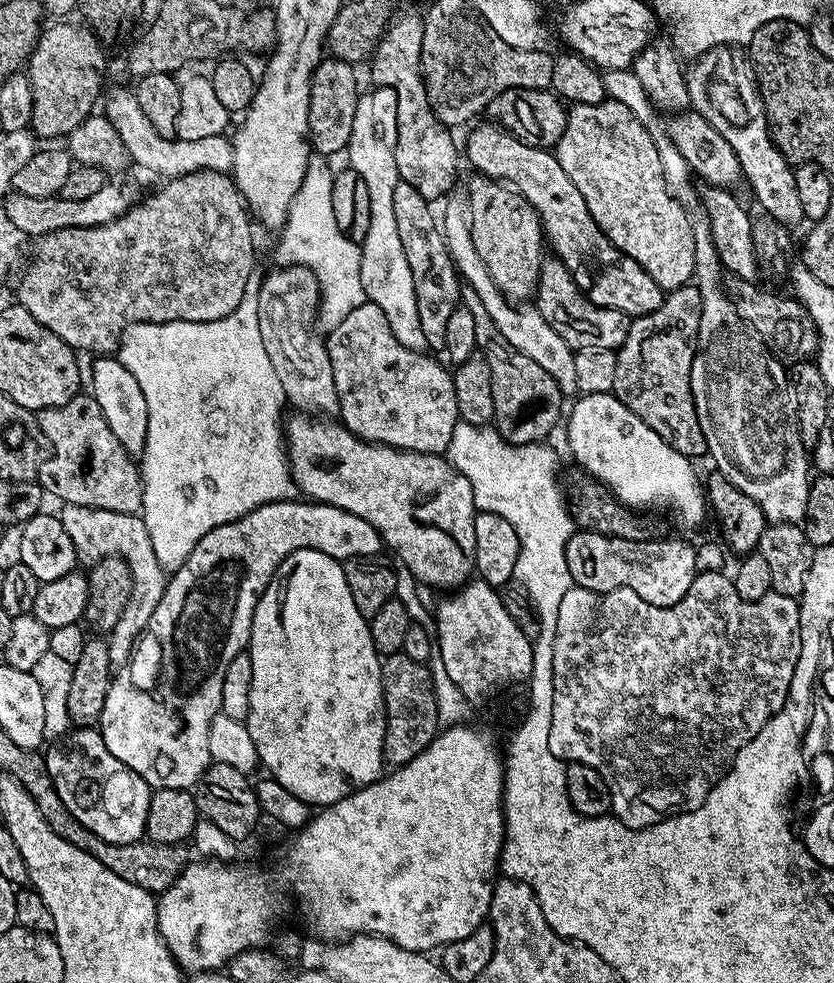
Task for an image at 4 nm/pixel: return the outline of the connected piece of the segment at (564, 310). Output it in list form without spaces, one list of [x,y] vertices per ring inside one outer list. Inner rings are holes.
[[[548,258],[540,265],[540,281],[536,284],[534,306],[562,334],[564,341],[573,348],[611,348],[619,350],[624,347],[626,334],[630,330],[632,320],[622,310],[610,310],[602,306],[594,306],[582,291],[581,285],[572,276],[572,271],[555,258]]]

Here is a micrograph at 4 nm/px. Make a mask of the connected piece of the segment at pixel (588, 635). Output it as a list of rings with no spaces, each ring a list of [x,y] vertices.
[[[704,571],[696,575],[694,582],[690,584],[690,589],[686,592],[686,598],[682,598],[682,602],[678,602],[669,608],[659,608],[653,604],[647,604],[642,598],[638,598],[638,594],[634,594],[634,590],[629,588],[619,588],[618,590],[610,590],[609,592],[595,592],[594,590],[586,590],[585,588],[577,588],[575,586],[566,590],[566,595],[562,599],[562,604],[558,607],[557,618],[557,634],[554,637],[554,658],[553,658],[553,674],[554,674],[554,706],[550,709],[550,719],[547,721],[550,726],[550,754],[554,754],[561,762],[571,762],[574,764],[585,764],[594,770],[598,770],[598,774],[606,782],[606,786],[610,790],[610,798],[612,799],[611,815],[624,823],[625,829],[633,828],[649,828],[651,824],[657,824],[663,820],[667,820],[670,816],[681,816],[683,812],[693,812],[698,806],[702,806],[702,802],[710,794],[710,790],[724,776],[725,771],[732,767],[733,760],[737,756],[738,750],[742,746],[746,746],[755,734],[762,730],[762,726],[777,713],[785,704],[786,694],[789,693],[790,679],[794,676],[794,668],[797,665],[798,657],[801,653],[801,614],[799,601],[792,596],[780,595],[771,591],[756,600],[748,600],[742,598],[737,592],[729,575],[724,576],[723,571]]]

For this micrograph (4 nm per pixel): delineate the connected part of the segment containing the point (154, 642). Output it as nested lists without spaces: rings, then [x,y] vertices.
[[[294,499],[263,504],[258,506],[258,510],[254,510],[226,526],[218,526],[214,530],[210,530],[210,534],[206,534],[206,538],[202,538],[202,542],[198,542],[198,546],[194,546],[194,550],[190,550],[190,558],[186,558],[186,562],[182,562],[182,566],[178,571],[168,576],[168,585],[164,587],[162,602],[158,602],[158,610],[154,610],[154,618],[150,618],[146,630],[140,636],[140,639],[137,640],[136,649],[132,651],[132,656],[128,659],[126,667],[119,669],[113,675],[112,685],[106,694],[106,706],[102,706],[98,730],[106,742],[106,750],[110,750],[110,754],[114,754],[114,758],[118,758],[118,762],[122,762],[130,770],[134,770],[134,774],[138,774],[152,789],[191,789],[199,784],[208,765],[213,763],[213,758],[210,754],[210,722],[214,717],[221,715],[222,678],[226,678],[226,666],[230,666],[230,661],[234,658],[234,654],[247,649],[248,639],[252,633],[252,619],[256,613],[260,596],[266,590],[268,583],[274,578],[274,574],[281,562],[290,554],[294,554],[303,548],[313,548],[322,554],[333,556],[335,560],[341,562],[355,556],[375,556],[381,551],[380,532],[374,530],[374,526],[370,526],[370,522],[366,522],[366,518],[358,518],[358,514],[350,514],[346,510],[338,510],[338,506],[315,502],[300,503],[299,499]]]

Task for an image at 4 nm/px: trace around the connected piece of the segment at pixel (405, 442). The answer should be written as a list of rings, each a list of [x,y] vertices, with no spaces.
[[[367,302],[358,306],[358,310],[350,310],[350,314],[334,326],[334,330],[327,333],[326,343],[330,366],[334,366],[334,386],[338,386],[339,423],[370,444],[384,444],[388,448],[399,448],[401,452],[447,453],[460,415],[458,398],[454,398],[452,372],[443,363],[440,365],[428,354],[402,346],[402,342],[394,338],[394,330],[390,330],[386,314]]]

